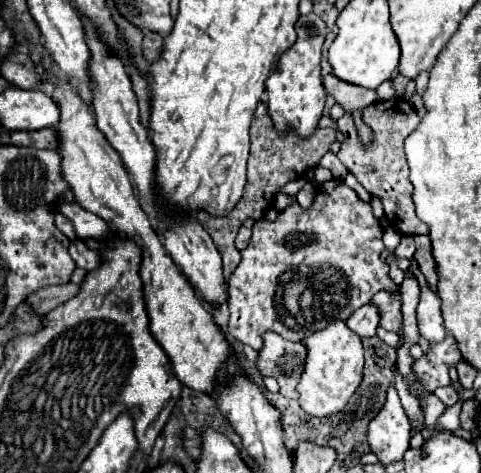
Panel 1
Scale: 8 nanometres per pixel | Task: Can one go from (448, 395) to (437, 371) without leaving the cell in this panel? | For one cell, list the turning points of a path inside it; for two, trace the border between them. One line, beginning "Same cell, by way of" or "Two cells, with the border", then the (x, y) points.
Two cells, with the border (434, 393), (434, 390), (436, 388), (451, 385)

